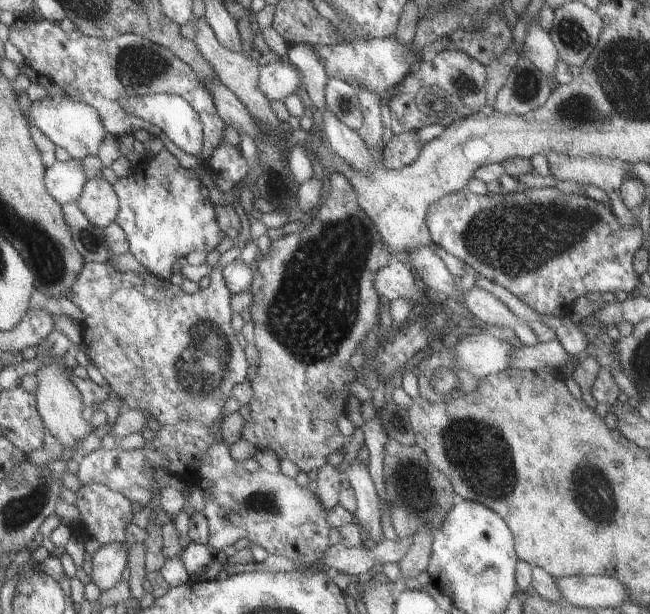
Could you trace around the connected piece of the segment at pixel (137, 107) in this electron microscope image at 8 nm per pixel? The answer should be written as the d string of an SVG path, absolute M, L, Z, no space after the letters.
M158 93L146 95L145 97L133 99L120 99L122 108L144 121L148 121L158 127L169 141L182 152L193 156L200 156L202 150L202 128L197 114L193 108L183 99L176 95Z

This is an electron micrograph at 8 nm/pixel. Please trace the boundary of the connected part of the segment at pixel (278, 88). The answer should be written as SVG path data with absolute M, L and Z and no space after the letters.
M279 58L278 60L273 60L273 62L265 64L265 66L260 66L257 85L259 91L268 99L268 102L283 101L289 94L302 88L302 81L298 69L293 67L284 58Z

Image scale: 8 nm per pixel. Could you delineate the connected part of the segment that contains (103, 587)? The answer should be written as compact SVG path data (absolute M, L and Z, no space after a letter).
M112 543L101 546L91 558L91 582L99 591L107 591L120 579L128 564L127 549Z

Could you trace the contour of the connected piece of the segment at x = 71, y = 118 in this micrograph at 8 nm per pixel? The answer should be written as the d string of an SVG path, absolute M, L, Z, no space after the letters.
M41 96L39 100L30 102L24 115L33 129L39 130L55 147L63 148L71 159L83 159L95 155L100 141L106 133L102 130L100 119L93 108L84 103L63 99L58 96Z

